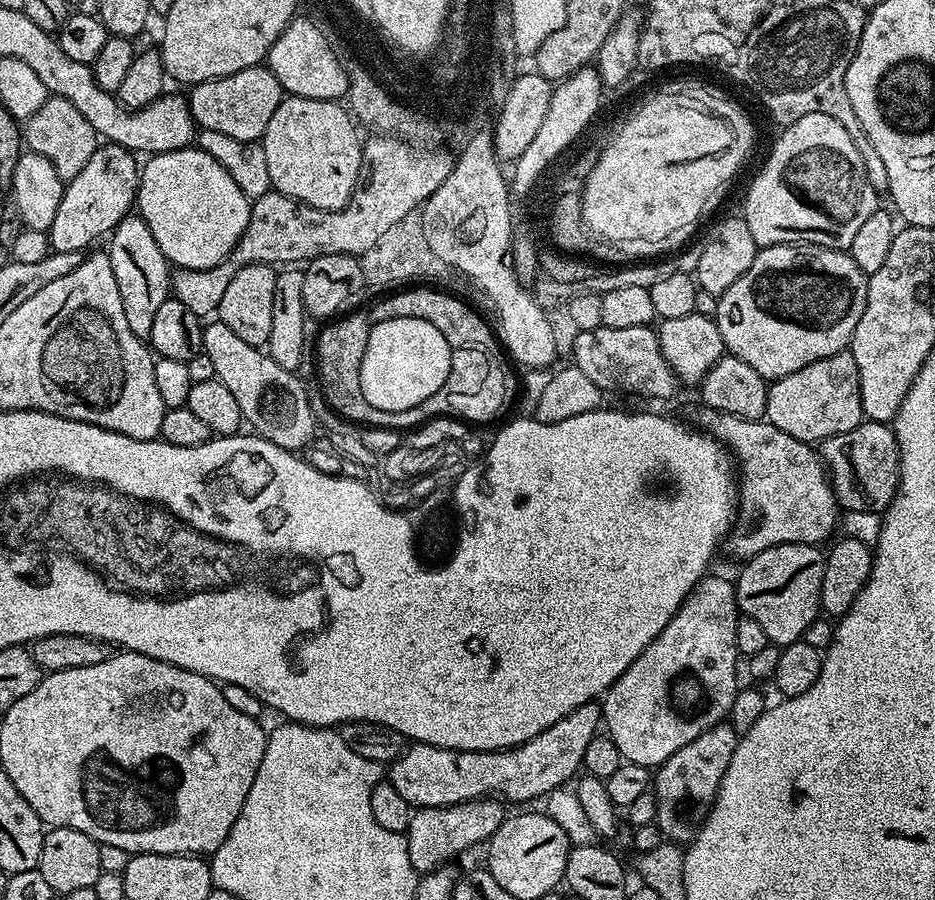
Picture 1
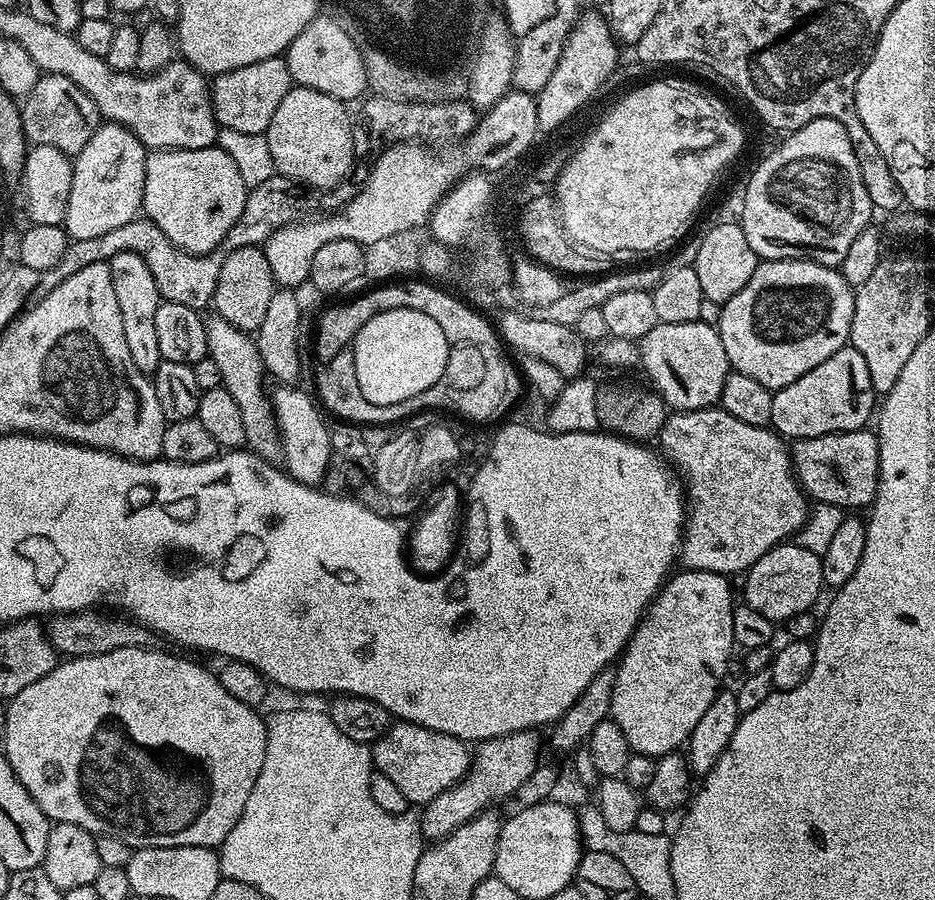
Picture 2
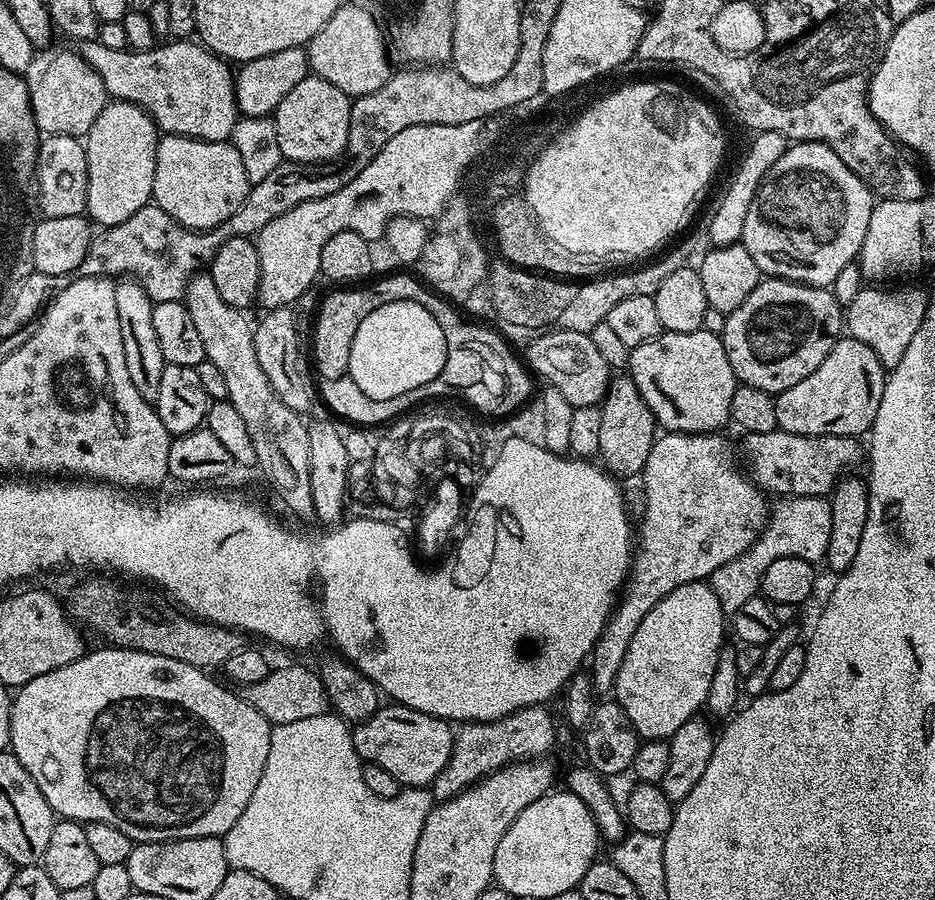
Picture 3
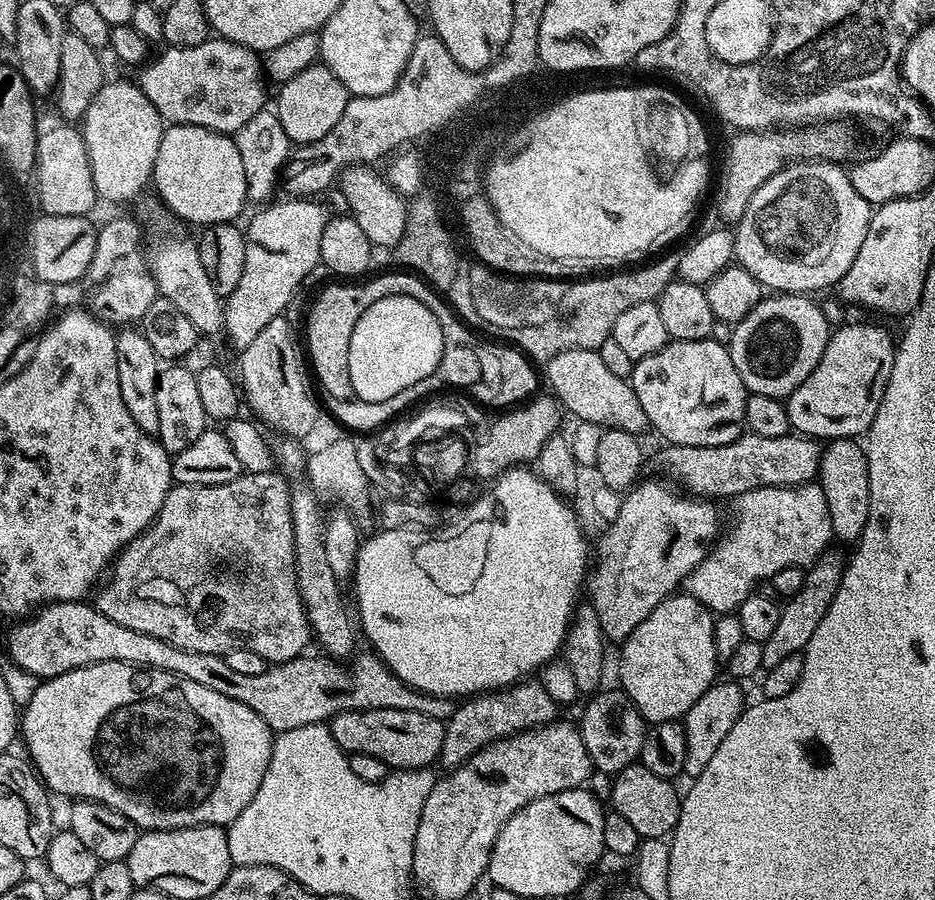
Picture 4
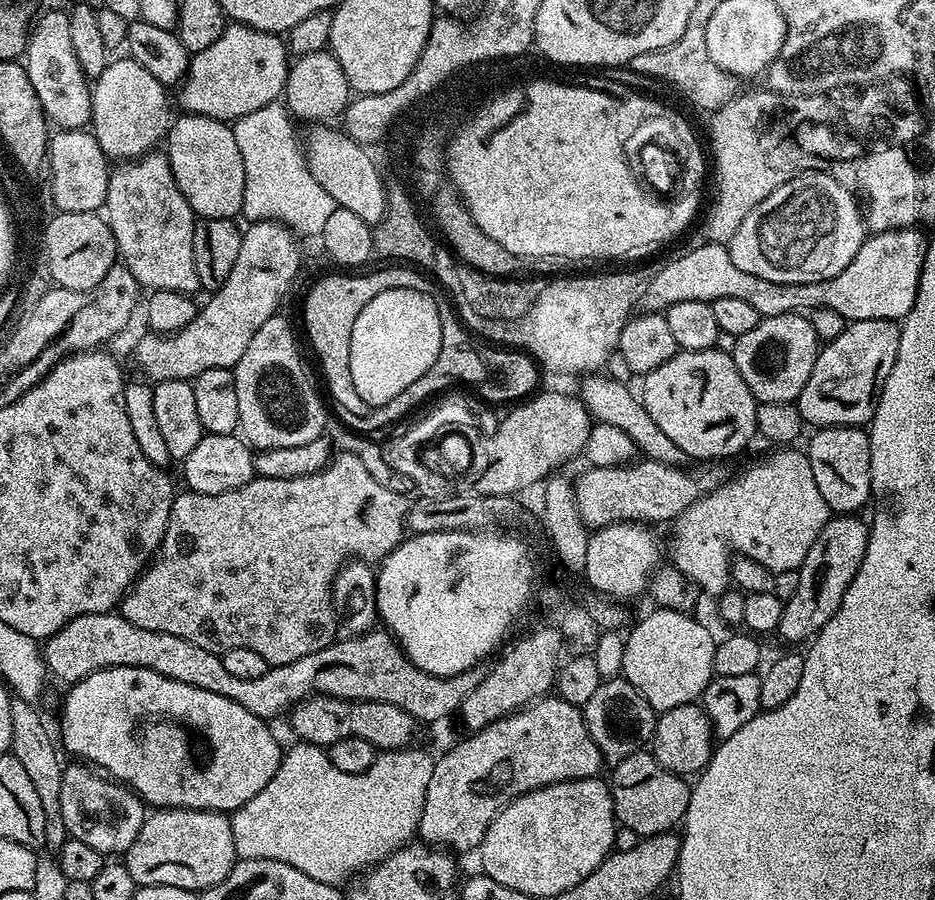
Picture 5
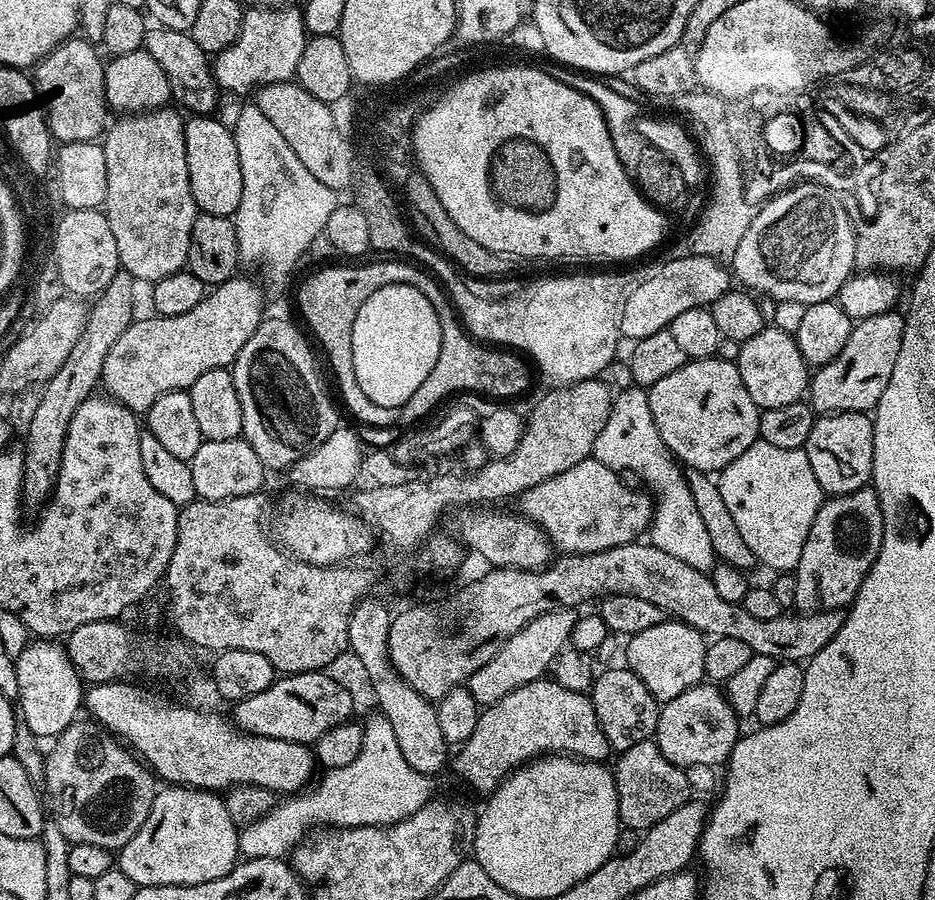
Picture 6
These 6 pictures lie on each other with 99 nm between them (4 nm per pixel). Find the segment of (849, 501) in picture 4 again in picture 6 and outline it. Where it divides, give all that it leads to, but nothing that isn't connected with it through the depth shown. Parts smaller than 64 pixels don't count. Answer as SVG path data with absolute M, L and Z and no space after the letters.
M867 412L817 415L803 450L810 458L810 467L814 469L814 478L818 478L818 486L822 486L829 497L850 494L859 488L869 487L874 466L872 416Z

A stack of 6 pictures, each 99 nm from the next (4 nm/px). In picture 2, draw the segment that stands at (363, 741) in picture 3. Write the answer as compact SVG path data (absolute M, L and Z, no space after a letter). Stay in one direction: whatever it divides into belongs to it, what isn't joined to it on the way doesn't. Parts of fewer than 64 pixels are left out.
M393 723L383 736L376 739L371 749L375 771L391 778L412 806L423 806L438 798L438 794L463 780L472 767L470 748L465 741L438 730L426 730L421 724Z

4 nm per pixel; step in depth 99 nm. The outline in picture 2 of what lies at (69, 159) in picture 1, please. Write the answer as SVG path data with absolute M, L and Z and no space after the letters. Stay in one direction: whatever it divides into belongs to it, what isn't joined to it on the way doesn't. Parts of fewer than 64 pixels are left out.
M61 72L41 75L34 90L30 90L30 94L23 97L19 107L29 145L54 146L54 150L62 150L70 158L76 157L82 146L90 142L90 138L102 123L98 106L94 106L90 94L86 94L82 86L70 82L70 78L66 78Z

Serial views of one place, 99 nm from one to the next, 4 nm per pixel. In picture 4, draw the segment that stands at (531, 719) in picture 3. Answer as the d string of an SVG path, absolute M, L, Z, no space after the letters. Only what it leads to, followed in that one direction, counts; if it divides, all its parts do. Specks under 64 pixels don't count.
M524 678L511 688L493 690L477 694L465 699L461 706L453 707L452 715L444 726L442 750L438 761L439 767L451 770L465 764L470 757L478 754L487 744L495 740L505 740L519 732L528 732L532 728L540 728L543 724L551 724L557 719L556 700L536 681L536 678Z

